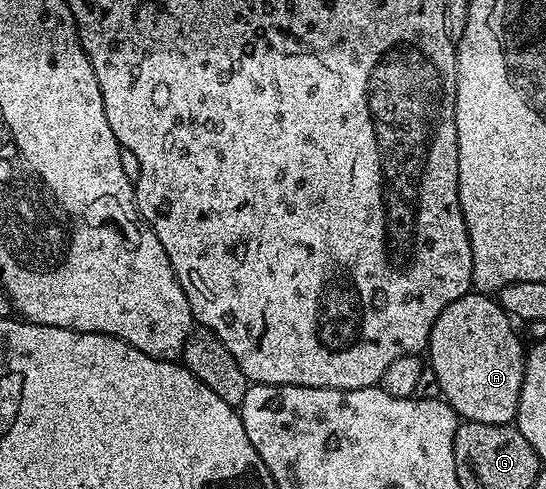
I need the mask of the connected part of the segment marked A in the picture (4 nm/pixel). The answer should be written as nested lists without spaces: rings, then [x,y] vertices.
[[[477,291],[465,293],[460,299],[456,299],[456,303],[448,303],[448,307],[440,311],[440,319],[436,319],[430,332],[428,367],[436,371],[436,379],[440,379],[442,397],[459,418],[493,425],[509,425],[517,418],[526,353],[513,324],[515,325],[515,322],[510,314],[502,310],[493,296]]]

